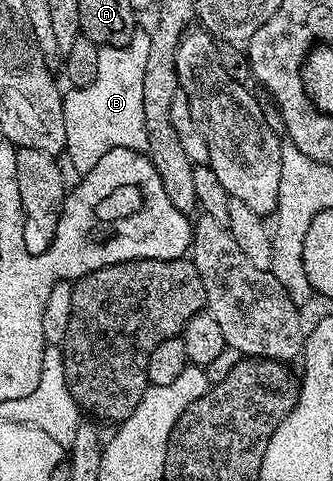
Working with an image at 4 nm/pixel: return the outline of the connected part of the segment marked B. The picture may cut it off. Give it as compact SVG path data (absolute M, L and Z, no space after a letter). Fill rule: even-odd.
M137 31L127 45L102 46L97 55L97 79L93 79L89 87L66 90L63 99L67 140L65 157L71 160L79 175L87 174L105 151L113 151L117 147L146 150L143 84L150 46L151 35L147 31Z

